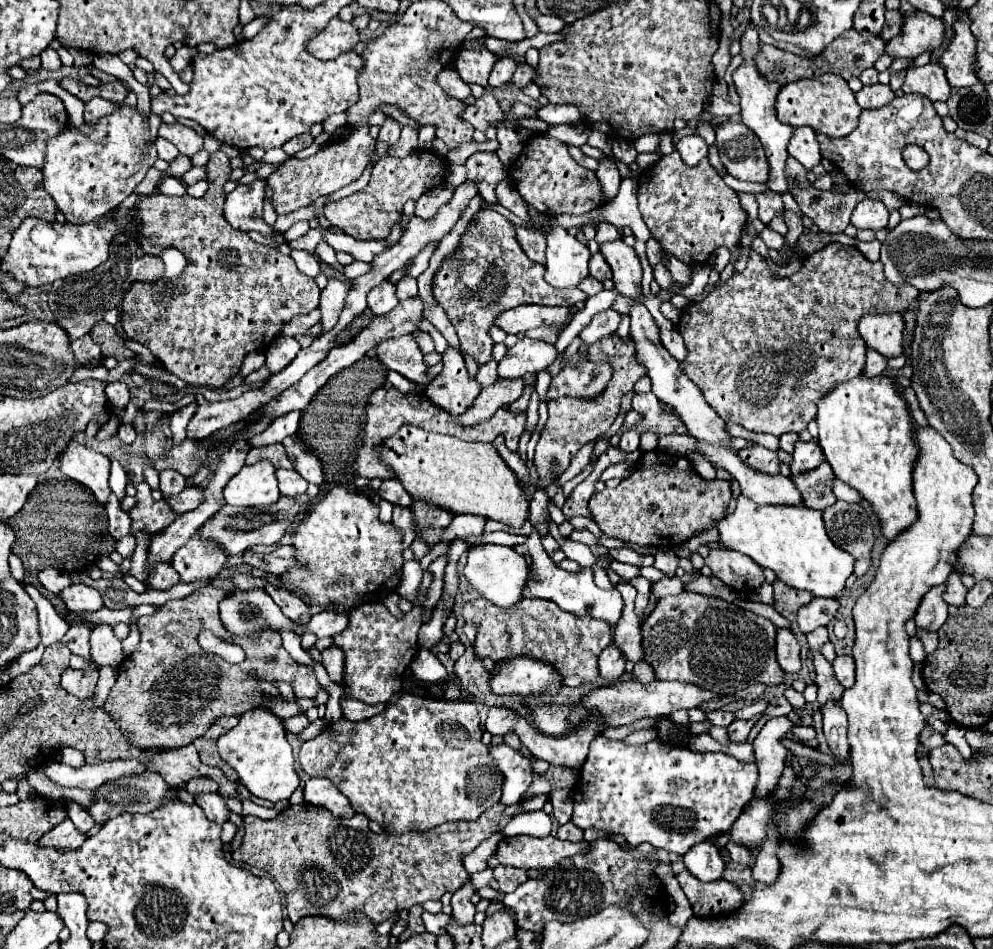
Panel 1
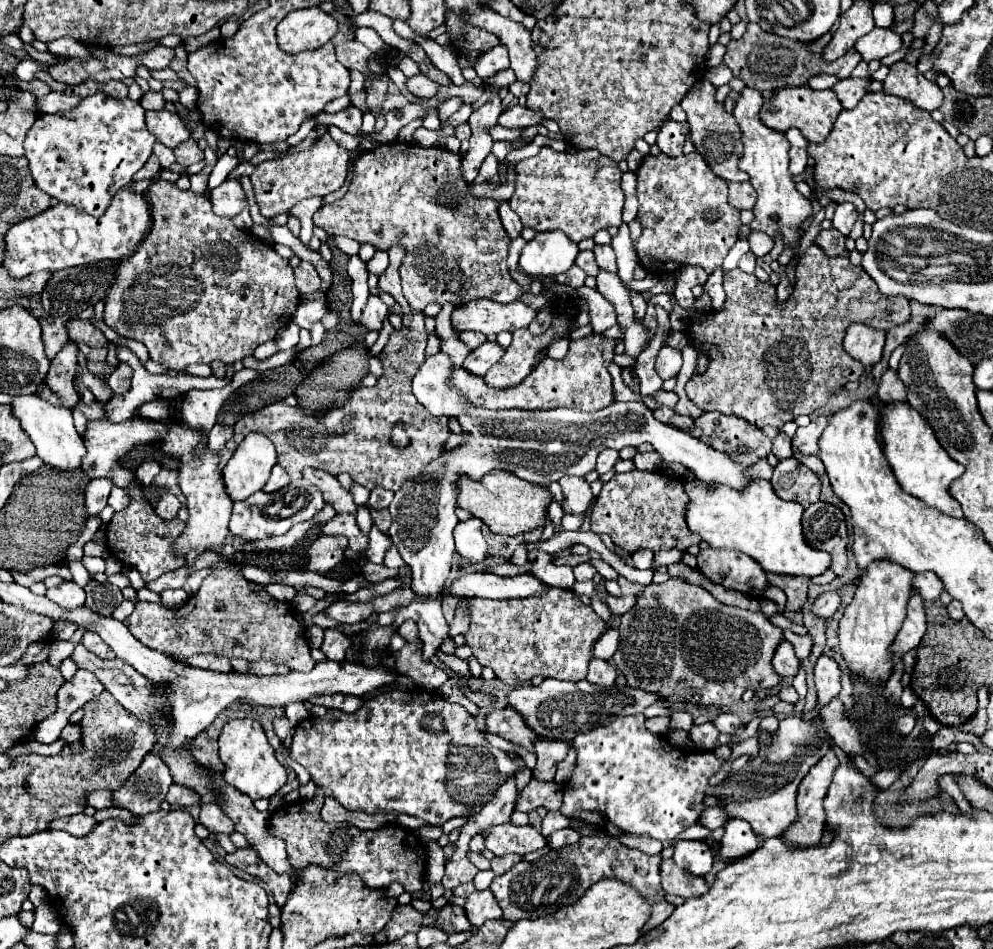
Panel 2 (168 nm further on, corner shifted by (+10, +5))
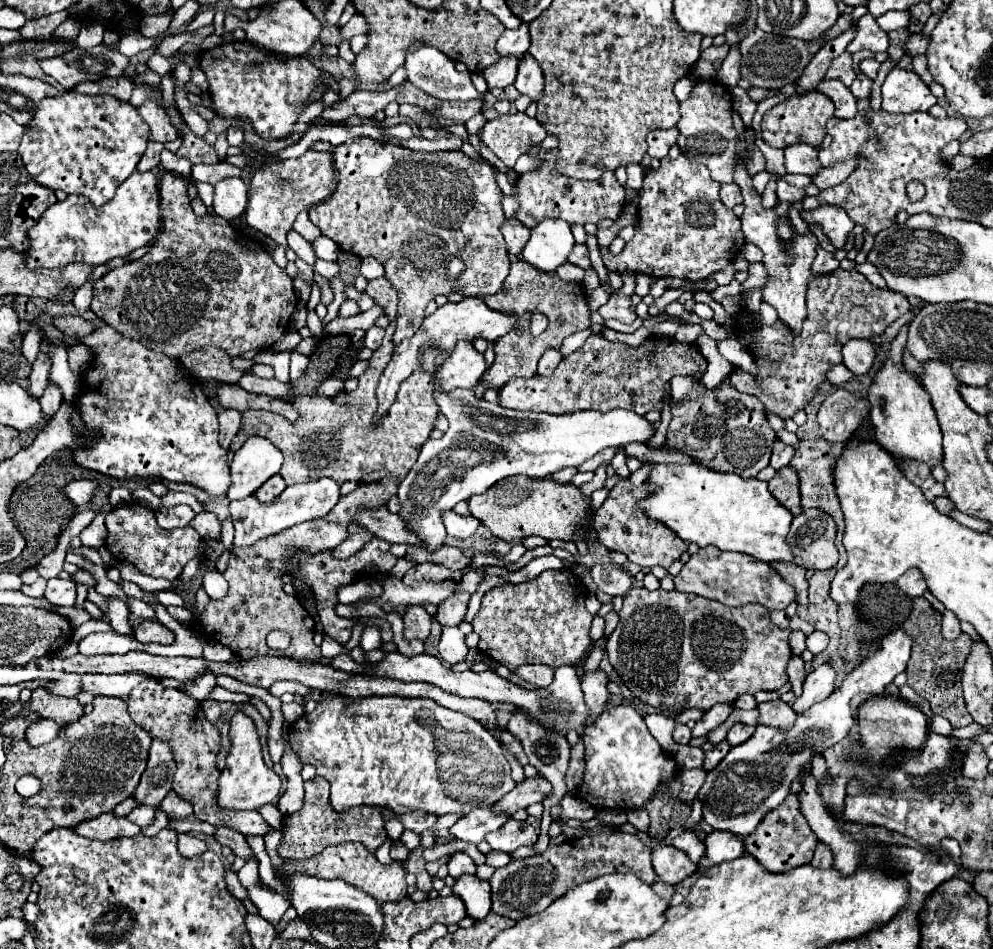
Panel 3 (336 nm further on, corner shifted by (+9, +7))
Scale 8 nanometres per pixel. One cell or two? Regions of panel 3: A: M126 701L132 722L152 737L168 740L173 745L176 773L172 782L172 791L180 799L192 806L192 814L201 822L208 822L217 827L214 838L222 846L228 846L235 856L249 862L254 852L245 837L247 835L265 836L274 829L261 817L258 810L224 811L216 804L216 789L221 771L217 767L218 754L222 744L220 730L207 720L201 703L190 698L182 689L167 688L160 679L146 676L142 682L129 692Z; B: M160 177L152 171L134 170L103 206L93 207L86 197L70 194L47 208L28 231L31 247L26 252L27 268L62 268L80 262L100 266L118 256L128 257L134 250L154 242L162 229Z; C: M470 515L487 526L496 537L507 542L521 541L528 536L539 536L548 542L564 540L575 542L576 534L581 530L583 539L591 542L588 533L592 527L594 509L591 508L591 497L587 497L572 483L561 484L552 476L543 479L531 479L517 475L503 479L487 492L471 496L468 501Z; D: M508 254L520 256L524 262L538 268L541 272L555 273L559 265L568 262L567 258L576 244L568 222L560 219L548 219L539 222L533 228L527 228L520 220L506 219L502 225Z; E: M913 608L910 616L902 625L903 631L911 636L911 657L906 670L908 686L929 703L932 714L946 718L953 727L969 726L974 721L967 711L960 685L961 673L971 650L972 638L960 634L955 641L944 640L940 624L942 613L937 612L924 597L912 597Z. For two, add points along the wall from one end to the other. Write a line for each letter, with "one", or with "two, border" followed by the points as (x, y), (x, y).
A: two, border (217, 827), (226, 826), (240, 831), (246, 836)
B: one
C: one
D: two, border (530, 229), (529, 237), (520, 251), (520, 255)
E: one

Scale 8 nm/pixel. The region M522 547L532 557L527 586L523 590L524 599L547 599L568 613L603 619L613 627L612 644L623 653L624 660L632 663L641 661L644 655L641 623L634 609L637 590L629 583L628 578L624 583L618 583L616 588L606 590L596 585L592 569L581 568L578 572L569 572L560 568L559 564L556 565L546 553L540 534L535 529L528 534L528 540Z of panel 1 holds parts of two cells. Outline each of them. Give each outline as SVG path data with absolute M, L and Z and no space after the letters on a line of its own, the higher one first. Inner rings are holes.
M532 529L528 534L528 540L522 547L532 557L527 586L523 590L524 599L547 599L568 613L603 619L613 628L616 627L624 608L624 602L616 588L606 590L598 587L592 569L581 568L578 572L569 572L560 568L559 564L556 565L546 553L544 546L542 546L540 534L535 529Z
M628 578L624 583L618 583L616 589L622 597L624 608L616 627L613 628L612 644L623 653L625 661L637 663L644 655L641 623L634 609L637 590L629 583Z

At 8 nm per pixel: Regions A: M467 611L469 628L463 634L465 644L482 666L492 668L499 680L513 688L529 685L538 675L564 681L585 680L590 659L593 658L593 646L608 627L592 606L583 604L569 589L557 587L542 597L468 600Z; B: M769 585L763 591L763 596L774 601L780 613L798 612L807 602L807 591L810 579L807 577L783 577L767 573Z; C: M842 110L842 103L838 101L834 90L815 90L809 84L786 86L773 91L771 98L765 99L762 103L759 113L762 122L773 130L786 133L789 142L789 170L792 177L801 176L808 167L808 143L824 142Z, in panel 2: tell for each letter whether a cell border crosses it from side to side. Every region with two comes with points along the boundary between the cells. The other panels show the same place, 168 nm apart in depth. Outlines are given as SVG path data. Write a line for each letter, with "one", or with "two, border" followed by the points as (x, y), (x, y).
A: one
B: two, border (769, 585), (779, 587), (787, 597), (783, 608), (785, 612)
C: two, border (784, 132), (790, 127), (795, 127), (808, 142)

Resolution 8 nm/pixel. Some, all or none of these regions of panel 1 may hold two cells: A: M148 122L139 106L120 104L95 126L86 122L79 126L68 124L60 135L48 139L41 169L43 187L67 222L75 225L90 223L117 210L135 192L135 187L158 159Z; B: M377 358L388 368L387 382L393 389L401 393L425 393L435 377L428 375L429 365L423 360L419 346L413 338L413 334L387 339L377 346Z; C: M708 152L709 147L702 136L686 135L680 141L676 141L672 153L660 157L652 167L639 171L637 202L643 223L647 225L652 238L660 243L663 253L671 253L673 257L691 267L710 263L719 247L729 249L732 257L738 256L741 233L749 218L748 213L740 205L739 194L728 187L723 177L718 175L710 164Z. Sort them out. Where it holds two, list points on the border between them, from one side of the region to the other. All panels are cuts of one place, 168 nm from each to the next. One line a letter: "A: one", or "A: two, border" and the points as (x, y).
A: one
B: two, border (389, 370), (399, 372), (405, 378), (420, 385), (425, 390)
C: two, border (674, 150), (690, 166), (693, 166), (702, 158), (706, 158)

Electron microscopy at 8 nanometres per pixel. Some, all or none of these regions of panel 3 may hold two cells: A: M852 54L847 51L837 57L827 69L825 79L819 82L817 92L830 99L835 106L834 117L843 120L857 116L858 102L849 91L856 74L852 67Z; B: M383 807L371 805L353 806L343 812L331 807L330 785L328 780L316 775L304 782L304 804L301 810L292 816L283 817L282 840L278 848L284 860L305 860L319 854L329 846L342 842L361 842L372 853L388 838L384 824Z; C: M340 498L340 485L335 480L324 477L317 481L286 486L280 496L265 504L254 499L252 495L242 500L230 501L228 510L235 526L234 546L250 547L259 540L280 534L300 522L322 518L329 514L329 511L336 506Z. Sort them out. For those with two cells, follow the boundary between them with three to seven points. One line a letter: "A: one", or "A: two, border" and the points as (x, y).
A: two, border (825, 79), (838, 79), (848, 88)
B: one
C: one

